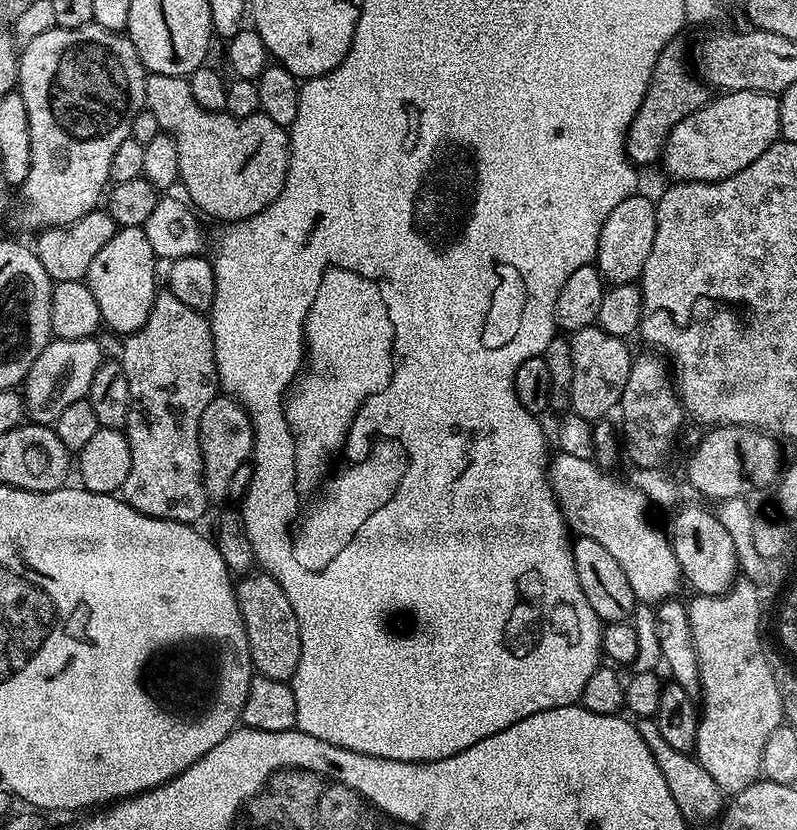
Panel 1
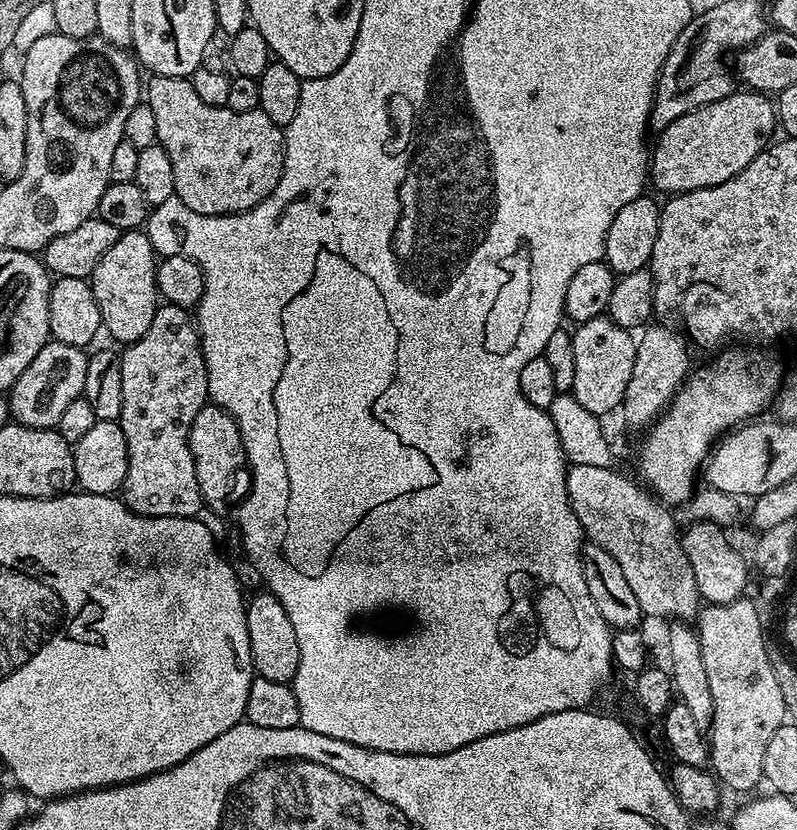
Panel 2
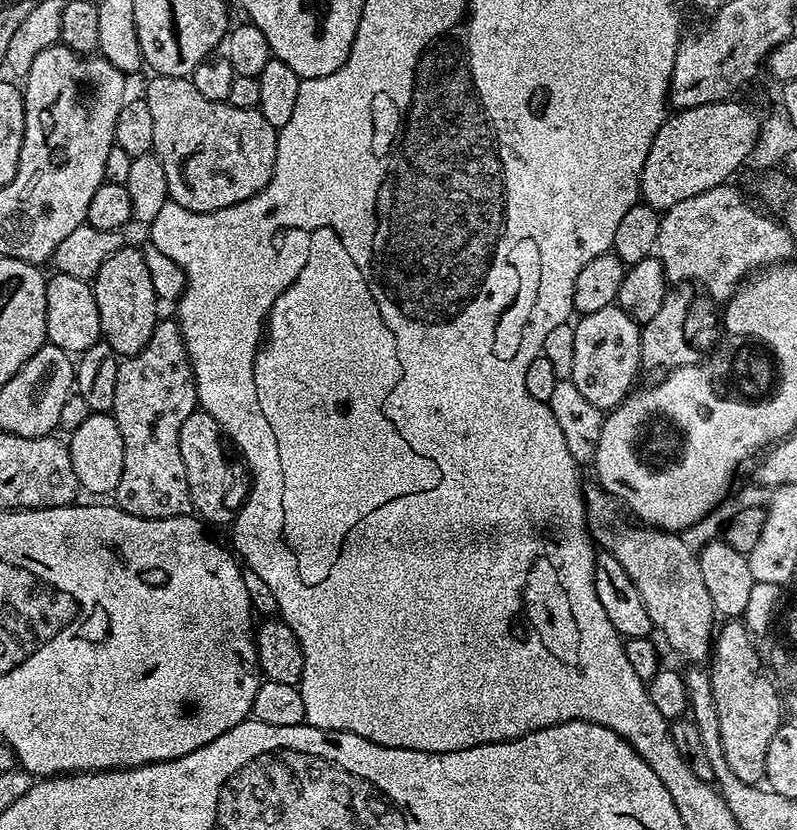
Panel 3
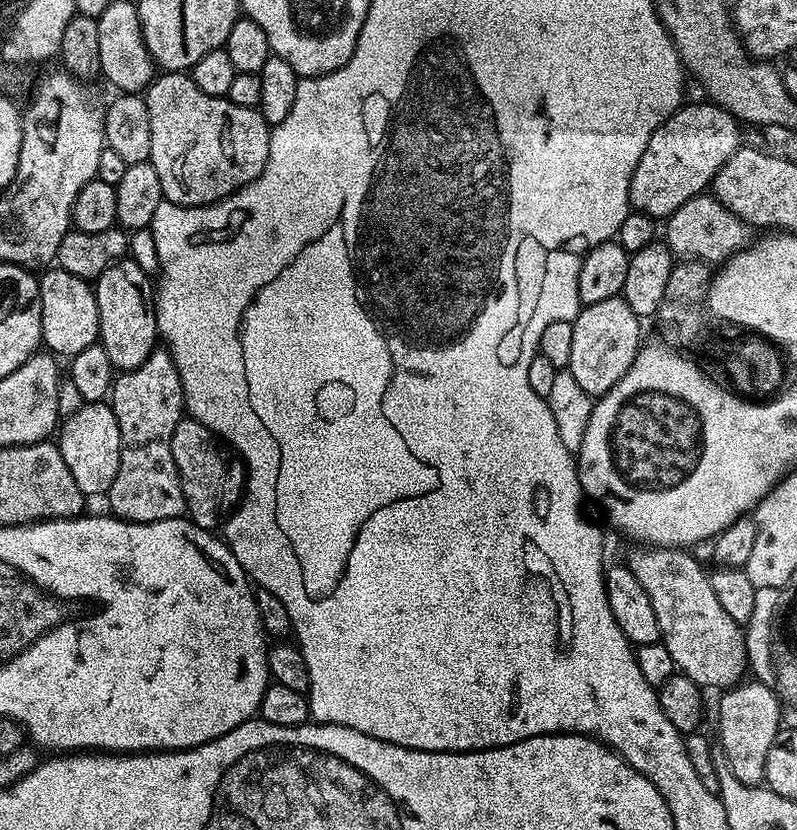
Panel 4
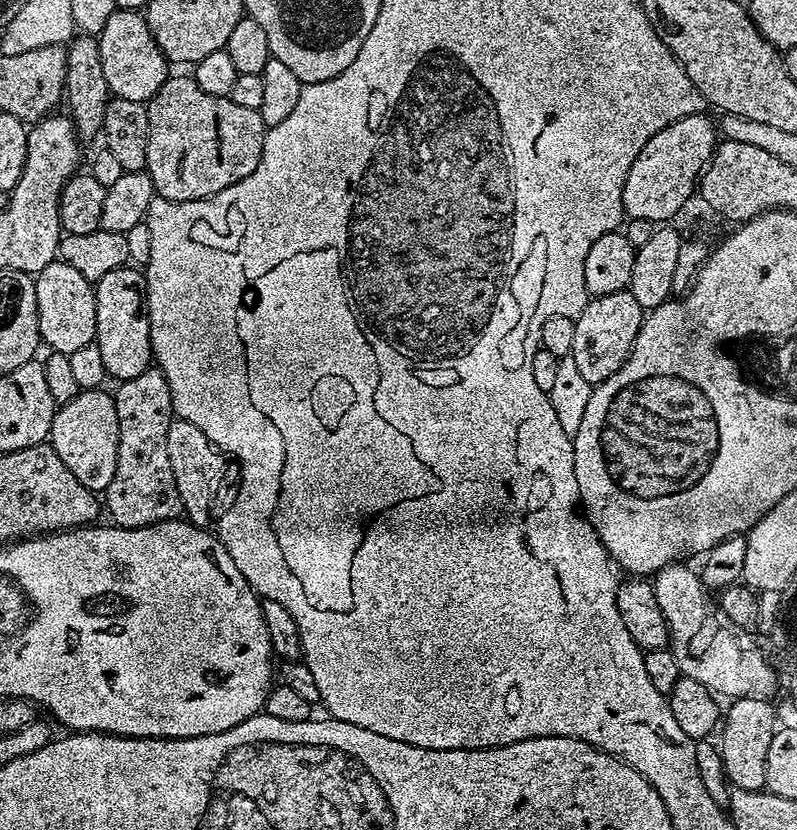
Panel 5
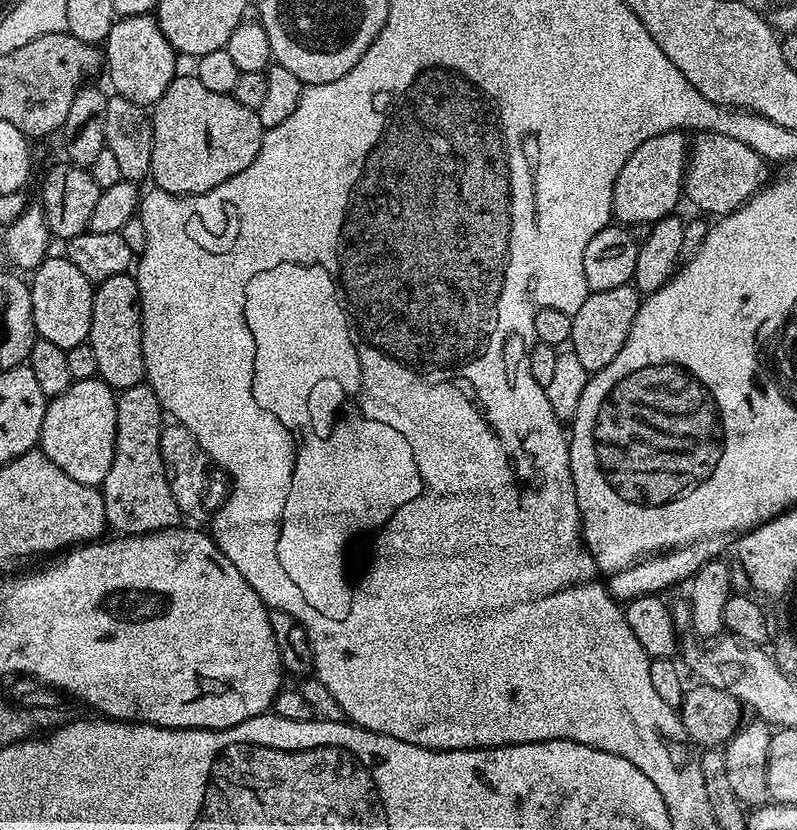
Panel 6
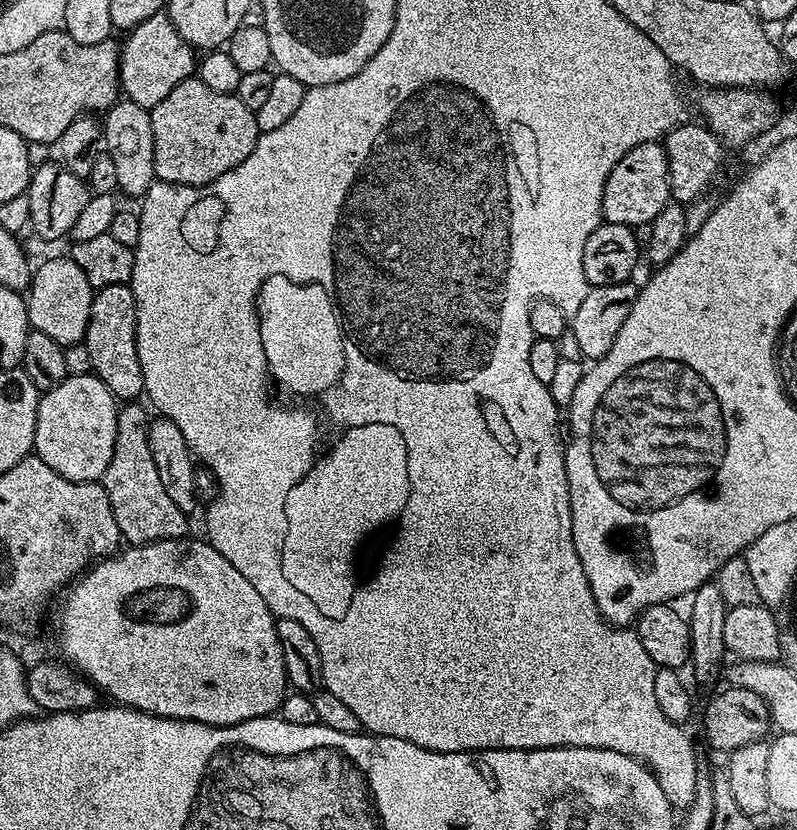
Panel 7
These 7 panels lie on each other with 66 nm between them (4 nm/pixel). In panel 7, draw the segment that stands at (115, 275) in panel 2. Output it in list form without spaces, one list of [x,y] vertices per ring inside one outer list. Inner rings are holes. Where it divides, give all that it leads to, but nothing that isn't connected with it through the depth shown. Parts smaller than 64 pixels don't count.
[[[131,284],[106,286],[93,295],[90,322],[82,343],[90,350],[92,372],[117,401],[136,402],[145,395],[142,366],[138,362],[136,303]]]

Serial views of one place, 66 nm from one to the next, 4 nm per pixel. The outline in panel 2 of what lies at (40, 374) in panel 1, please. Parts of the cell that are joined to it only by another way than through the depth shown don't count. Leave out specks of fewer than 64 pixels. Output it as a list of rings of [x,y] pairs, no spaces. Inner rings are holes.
[[[49,339],[42,350],[34,354],[34,362],[30,362],[26,370],[22,370],[22,374],[7,393],[11,419],[31,428],[55,428],[66,406],[84,395],[88,357],[89,353],[85,349],[66,346],[66,342]]]

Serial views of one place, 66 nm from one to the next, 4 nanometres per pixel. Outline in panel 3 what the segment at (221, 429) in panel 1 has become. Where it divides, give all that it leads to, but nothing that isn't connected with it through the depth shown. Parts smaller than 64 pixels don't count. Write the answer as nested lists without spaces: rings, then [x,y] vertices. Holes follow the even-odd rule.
[[[203,410],[192,412],[190,418],[182,422],[178,450],[182,450],[182,463],[186,466],[186,482],[190,486],[192,507],[195,515],[209,525],[229,519],[228,508],[224,505],[224,499],[228,496],[228,456],[224,453],[223,443],[225,441],[218,422],[214,422],[214,418],[210,418],[210,414]]]

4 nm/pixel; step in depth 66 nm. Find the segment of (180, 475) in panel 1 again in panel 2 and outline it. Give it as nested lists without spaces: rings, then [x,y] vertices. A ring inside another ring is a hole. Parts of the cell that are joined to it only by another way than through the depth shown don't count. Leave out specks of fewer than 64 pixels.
[[[161,303],[154,314],[154,322],[150,322],[150,330],[142,334],[134,343],[127,345],[119,353],[122,366],[122,410],[118,421],[122,434],[126,438],[128,447],[128,465],[126,466],[126,478],[122,489],[122,499],[126,507],[139,516],[153,516],[154,518],[186,518],[195,517],[199,508],[202,508],[200,491],[198,490],[198,476],[194,474],[194,456],[190,454],[188,445],[188,431],[194,422],[194,414],[202,410],[202,406],[208,400],[208,375],[206,374],[206,362],[200,349],[200,333],[196,331],[196,325],[189,309],[179,308],[173,304]]]

